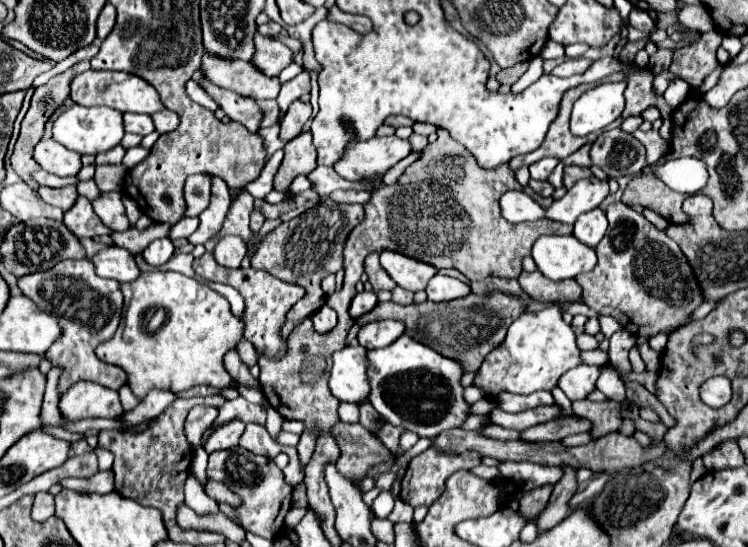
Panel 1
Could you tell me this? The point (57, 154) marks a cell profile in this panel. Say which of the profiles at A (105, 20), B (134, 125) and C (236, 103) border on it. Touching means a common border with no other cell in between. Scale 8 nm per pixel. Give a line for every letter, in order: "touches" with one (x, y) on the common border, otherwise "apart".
A: apart
B: apart
C: apart

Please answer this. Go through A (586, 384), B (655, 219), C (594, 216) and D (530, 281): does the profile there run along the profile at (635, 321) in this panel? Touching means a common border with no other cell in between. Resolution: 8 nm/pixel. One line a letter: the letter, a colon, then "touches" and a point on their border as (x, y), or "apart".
A: apart
B: touches (650, 223)
C: touches (606, 229)
D: touches (580, 289)

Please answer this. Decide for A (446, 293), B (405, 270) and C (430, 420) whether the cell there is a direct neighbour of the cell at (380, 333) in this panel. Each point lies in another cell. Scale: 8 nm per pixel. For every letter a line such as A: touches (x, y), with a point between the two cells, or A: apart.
A: apart
B: apart
C: touches (386, 345)

